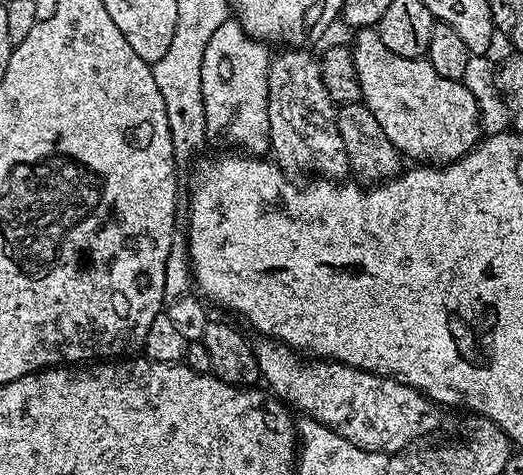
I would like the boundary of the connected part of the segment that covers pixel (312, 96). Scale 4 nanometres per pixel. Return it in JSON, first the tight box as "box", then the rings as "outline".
{"box":[269,47,350,180],"outline":[[[293,47],[290,49],[282,50],[281,55],[276,54],[272,58],[269,73],[269,133],[270,133],[270,152],[276,165],[284,172],[295,175],[301,171],[315,171],[318,176],[330,179],[330,180],[344,180],[350,176],[350,165],[348,163],[348,152],[345,151],[345,141],[341,136],[341,131],[337,127],[338,110],[335,102],[332,100],[328,91],[325,90],[324,81],[321,79],[319,60],[315,55],[311,55],[311,51],[307,49],[300,49]]]}

